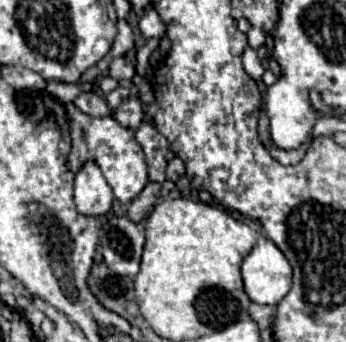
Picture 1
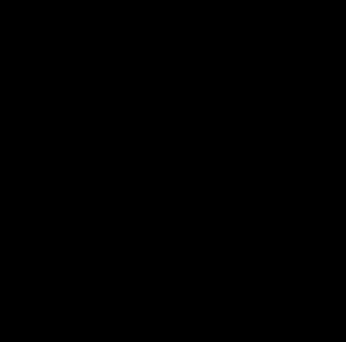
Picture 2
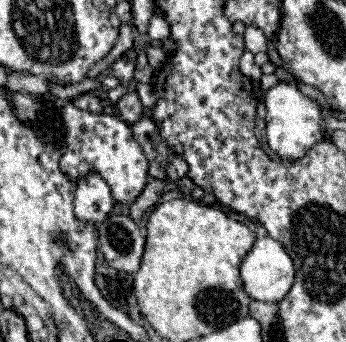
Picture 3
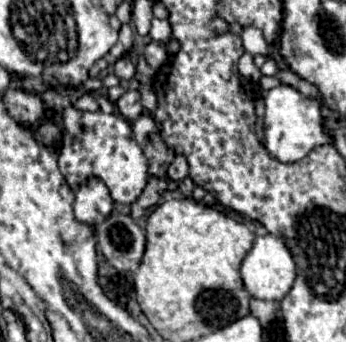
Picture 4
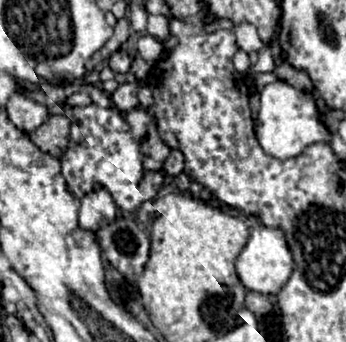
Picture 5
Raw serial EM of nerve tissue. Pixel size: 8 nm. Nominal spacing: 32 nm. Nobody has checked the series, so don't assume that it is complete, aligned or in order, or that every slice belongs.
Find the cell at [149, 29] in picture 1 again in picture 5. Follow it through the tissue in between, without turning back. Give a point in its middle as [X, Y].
[158, 26]

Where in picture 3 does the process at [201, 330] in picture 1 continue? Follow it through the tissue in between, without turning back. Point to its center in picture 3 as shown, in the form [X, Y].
[190, 284]

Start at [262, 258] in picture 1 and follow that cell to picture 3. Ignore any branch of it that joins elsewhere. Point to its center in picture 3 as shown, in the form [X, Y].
[268, 273]

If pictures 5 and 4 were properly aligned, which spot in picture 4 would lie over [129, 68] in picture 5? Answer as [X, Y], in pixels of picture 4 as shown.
[134, 73]

